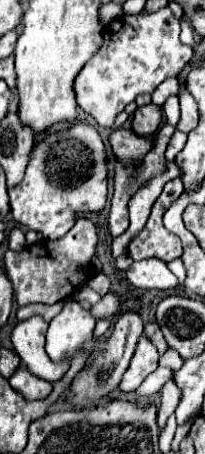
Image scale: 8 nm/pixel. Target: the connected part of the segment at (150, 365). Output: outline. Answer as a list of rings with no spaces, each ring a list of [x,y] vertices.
[[[140,337],[136,353],[130,361],[130,367],[124,373],[124,379],[120,383],[122,391],[136,391],[136,387],[140,387],[140,383],[158,367],[158,351],[152,345],[152,341],[148,341],[148,337]]]

